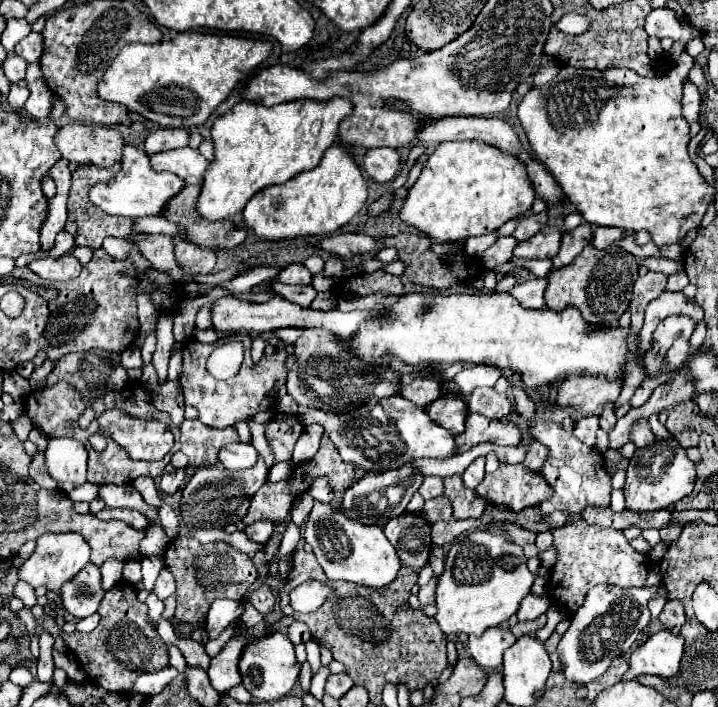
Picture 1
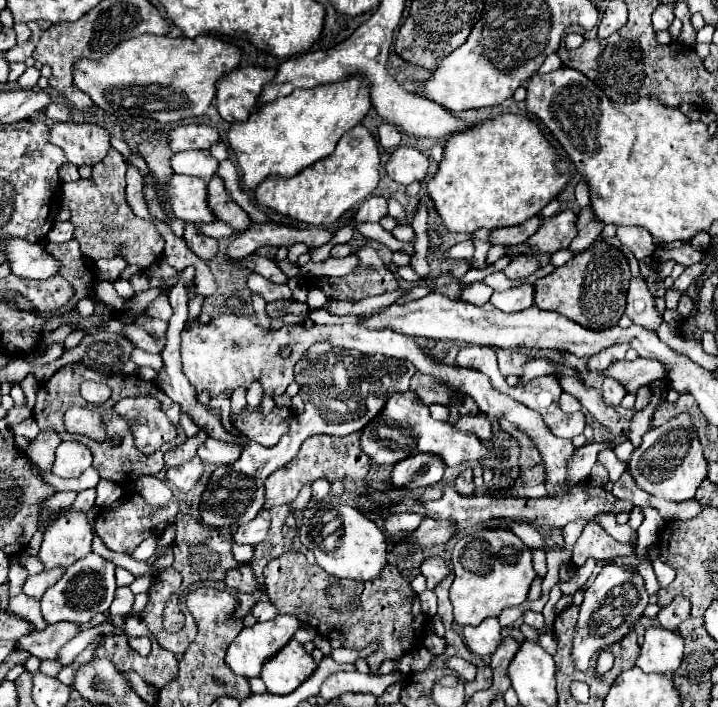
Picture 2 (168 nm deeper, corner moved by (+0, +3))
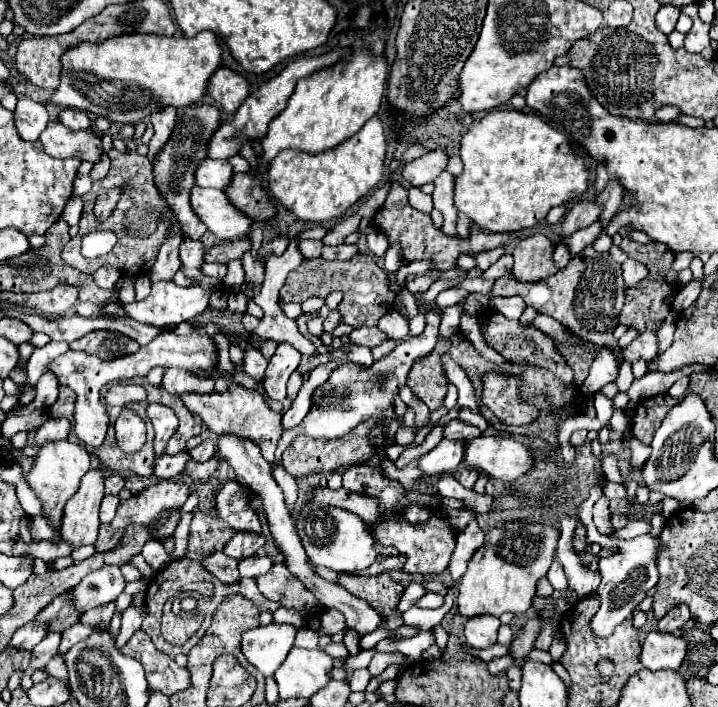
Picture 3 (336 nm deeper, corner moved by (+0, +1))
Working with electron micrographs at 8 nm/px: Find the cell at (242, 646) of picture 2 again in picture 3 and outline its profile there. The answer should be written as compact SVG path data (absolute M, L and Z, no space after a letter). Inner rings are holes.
M271 623L243 635L243 653L265 677L273 677L293 647L297 629L293 625Z

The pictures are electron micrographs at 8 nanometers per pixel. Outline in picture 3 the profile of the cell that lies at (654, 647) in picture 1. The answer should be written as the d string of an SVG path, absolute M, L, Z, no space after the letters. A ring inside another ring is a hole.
M651 631L643 643L641 663L651 671L659 669L677 671L685 659L685 653L687 653L687 643L683 637L675 637L673 633Z

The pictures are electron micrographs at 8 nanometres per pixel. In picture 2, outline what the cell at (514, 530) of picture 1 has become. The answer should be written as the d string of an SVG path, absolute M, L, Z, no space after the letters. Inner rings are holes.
M531 549L533 551L533 567L539 577L545 577L547 565L545 565L545 551L543 549Z

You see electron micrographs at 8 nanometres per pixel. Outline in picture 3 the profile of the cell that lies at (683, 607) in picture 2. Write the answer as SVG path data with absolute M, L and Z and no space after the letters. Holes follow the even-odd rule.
M677 605L673 607L661 621L659 621L659 631L673 633L681 629L689 621L689 607L687 605Z

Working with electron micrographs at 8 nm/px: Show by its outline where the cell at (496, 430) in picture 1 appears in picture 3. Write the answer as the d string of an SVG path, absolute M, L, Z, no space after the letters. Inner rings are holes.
M453 419L447 425L443 425L443 437L445 439L473 439L479 435L481 435L481 431L477 427L461 423L459 419Z

